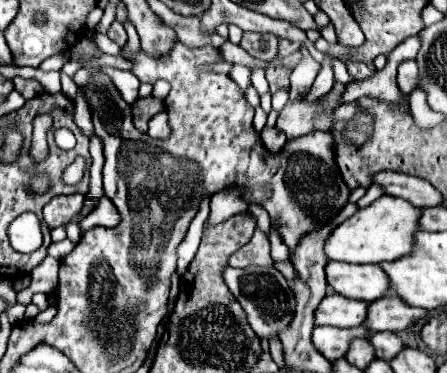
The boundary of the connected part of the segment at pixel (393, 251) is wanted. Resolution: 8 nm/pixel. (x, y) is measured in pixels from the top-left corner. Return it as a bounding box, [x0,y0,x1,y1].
[324,196,420,264]

